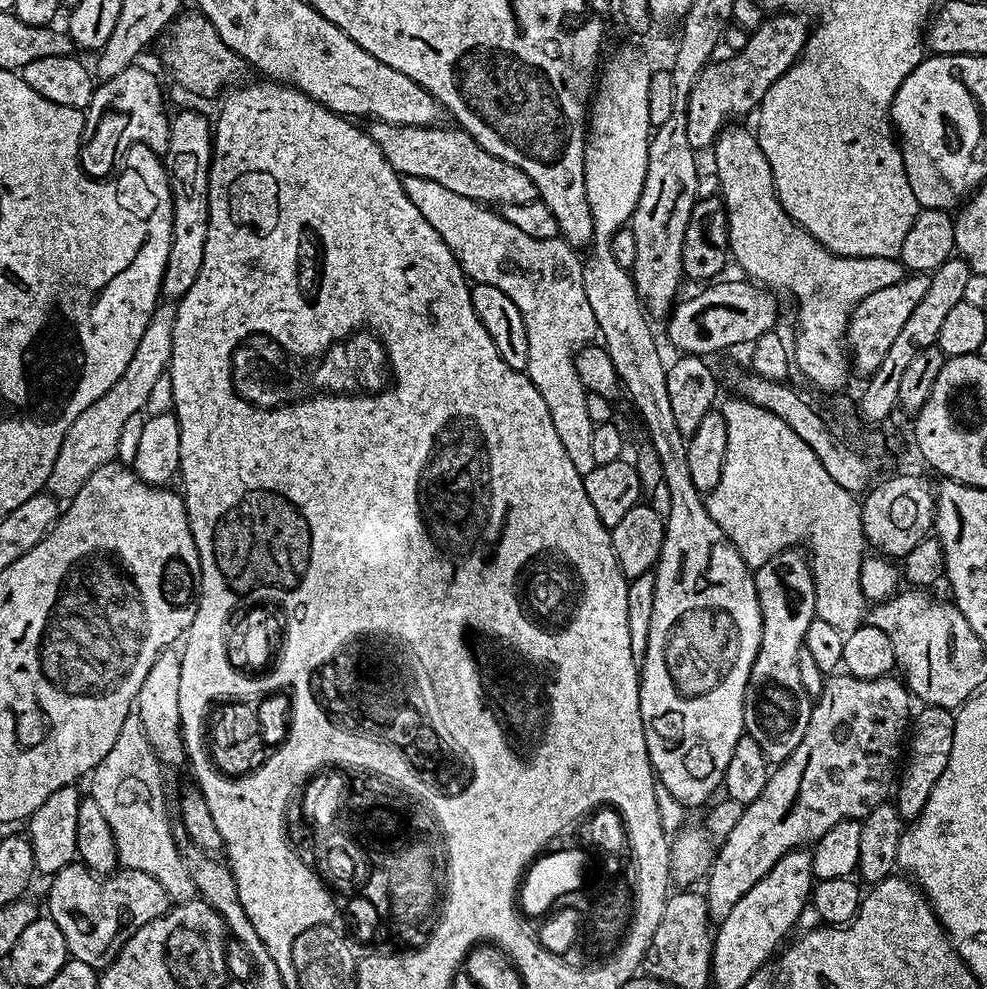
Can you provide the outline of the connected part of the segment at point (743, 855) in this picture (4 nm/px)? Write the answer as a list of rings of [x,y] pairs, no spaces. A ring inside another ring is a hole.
[[[832,674],[825,679],[798,750],[769,775],[766,790],[744,805],[744,813],[716,849],[706,875],[708,918],[713,925],[724,921],[734,910],[734,902],[747,894],[778,858],[820,840],[838,822],[863,821],[889,799],[910,728],[910,693],[905,681],[894,677],[863,680]]]

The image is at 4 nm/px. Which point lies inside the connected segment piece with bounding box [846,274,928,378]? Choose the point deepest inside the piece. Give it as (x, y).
(874, 324)

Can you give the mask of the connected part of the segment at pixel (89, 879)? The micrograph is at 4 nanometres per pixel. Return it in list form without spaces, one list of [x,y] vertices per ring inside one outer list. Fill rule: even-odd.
[[[73,862],[58,870],[51,877],[48,888],[47,919],[54,921],[58,930],[62,930],[62,938],[66,938],[66,946],[71,959],[86,962],[86,966],[103,970],[112,963],[114,957],[122,950],[125,942],[142,926],[146,926],[154,918],[165,916],[170,907],[170,899],[162,883],[142,870],[124,868],[117,870],[113,876],[99,880],[95,871],[89,870],[83,863]]]

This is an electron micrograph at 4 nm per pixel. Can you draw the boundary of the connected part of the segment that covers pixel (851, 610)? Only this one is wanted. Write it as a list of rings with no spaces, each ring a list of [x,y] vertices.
[[[731,399],[722,405],[728,435],[726,458],[718,486],[706,496],[710,518],[718,522],[753,570],[808,536],[807,551],[816,587],[816,619],[830,622],[839,632],[853,632],[866,620],[860,581],[862,562],[866,559],[861,501],[826,474],[814,450],[778,414],[762,410],[762,406],[754,406],[748,400]]]

